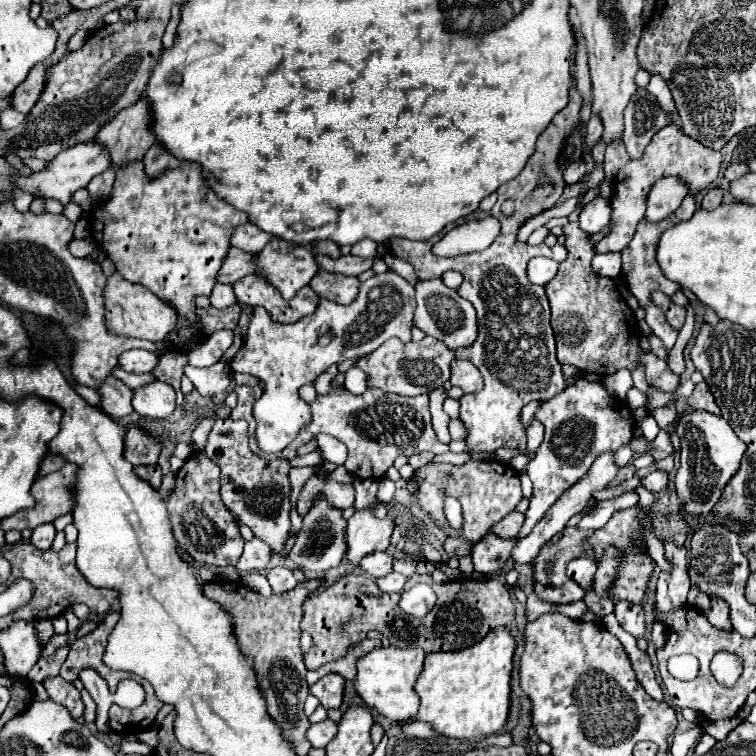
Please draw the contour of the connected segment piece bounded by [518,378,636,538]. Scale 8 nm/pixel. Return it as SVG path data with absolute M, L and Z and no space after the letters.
M580 378L554 398L542 402L536 410L536 420L544 426L544 442L540 444L536 456L528 462L528 476L534 482L534 496L524 514L526 520L518 532L518 538L524 538L534 528L534 524L560 498L560 494L574 486L574 482L590 470L590 464L602 452L616 452L620 446L626 446L632 440L636 426L634 416L624 402L610 396L602 382L590 382L586 378Z

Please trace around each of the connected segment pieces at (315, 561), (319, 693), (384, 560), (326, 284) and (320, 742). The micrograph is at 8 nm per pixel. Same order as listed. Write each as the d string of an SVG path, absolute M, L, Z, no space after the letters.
M322 496L312 508L310 512L304 516L304 524L302 530L296 534L298 540L290 552L290 560L306 570L306 572L326 572L328 568L336 568L340 564L340 560L344 558L344 524L346 520L342 518L342 510L332 508L326 498Z
M336 674L324 676L314 686L310 686L310 694L314 694L326 710L340 708L342 694L344 694L344 682L346 680L342 676L336 676Z
M376 552L376 554L370 554L368 558L364 558L360 562L360 568L374 578L384 578L392 572L392 562L394 562L394 558L390 554Z
M320 270L310 280L310 288L320 298L326 298L338 304L350 304L358 296L358 286L360 286L360 280L354 276L340 276L340 274L330 274L324 270Z
M328 718L320 724L312 724L306 732L306 740L312 744L312 748L326 748L330 740L334 740L338 732L338 726Z

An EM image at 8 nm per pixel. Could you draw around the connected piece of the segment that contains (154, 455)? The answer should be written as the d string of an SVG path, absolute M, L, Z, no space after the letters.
M132 426L126 432L124 458L128 462L132 462L134 466L156 464L160 450L162 450L162 444L154 436L150 436L148 432L144 432L140 426Z

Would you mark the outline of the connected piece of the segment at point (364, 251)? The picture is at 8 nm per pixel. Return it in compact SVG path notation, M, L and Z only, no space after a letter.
M360 240L360 244L352 246L352 254L360 258L372 258L376 254L376 242L372 240Z

